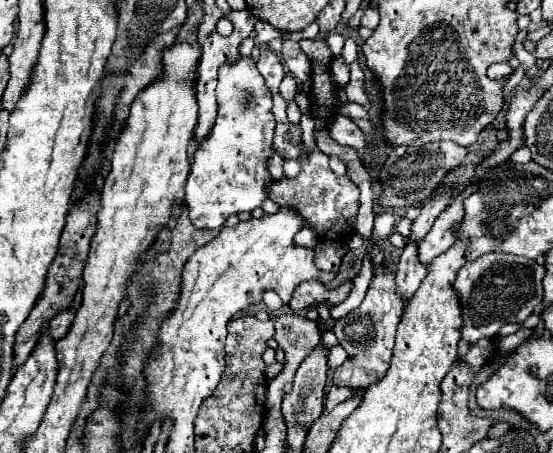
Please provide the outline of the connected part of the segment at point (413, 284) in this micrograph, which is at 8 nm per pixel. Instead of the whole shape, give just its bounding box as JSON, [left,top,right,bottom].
[397,240,427,302]

